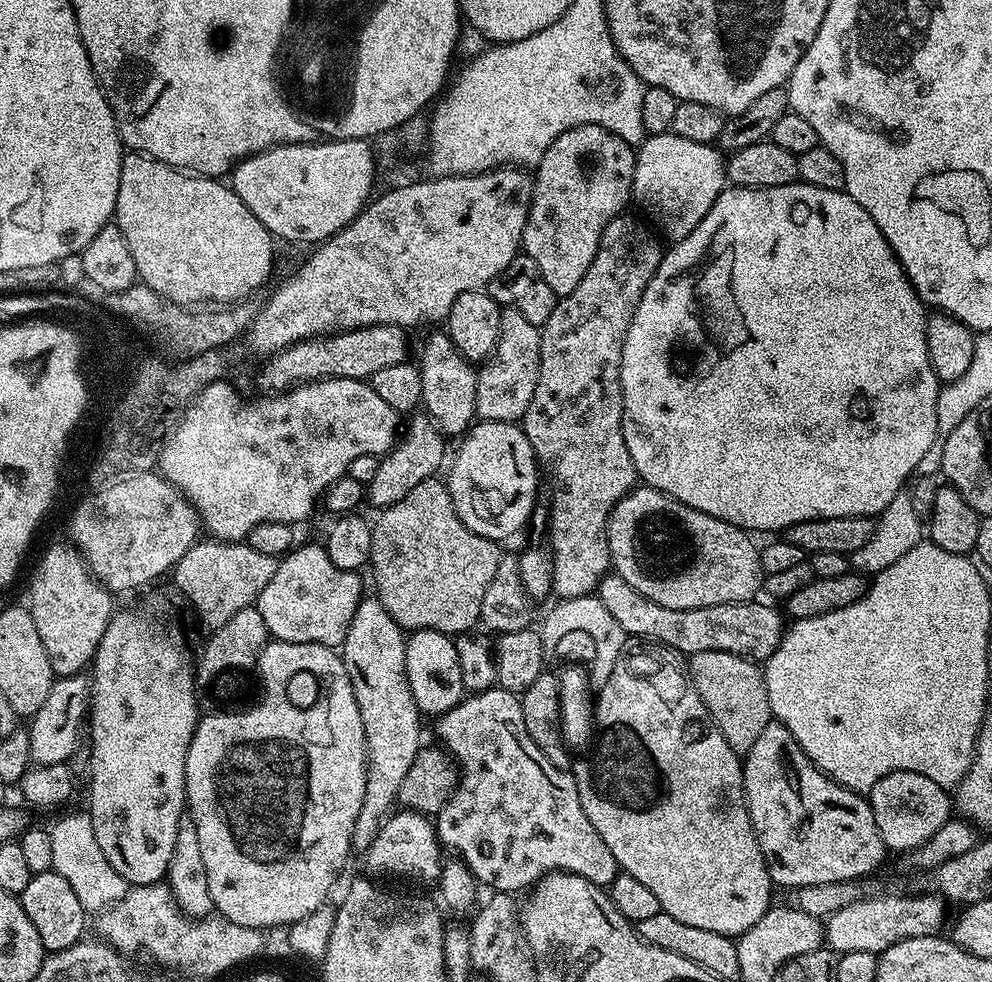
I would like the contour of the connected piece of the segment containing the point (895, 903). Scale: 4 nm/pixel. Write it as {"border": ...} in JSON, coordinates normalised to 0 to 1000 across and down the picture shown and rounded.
{"border":[[[939,911],[883,912],[880,916],[857,919],[857,923],[849,923],[849,927],[830,938],[831,961],[844,971],[861,967],[886,971],[910,957],[945,952],[952,941],[954,921],[947,911]]]}

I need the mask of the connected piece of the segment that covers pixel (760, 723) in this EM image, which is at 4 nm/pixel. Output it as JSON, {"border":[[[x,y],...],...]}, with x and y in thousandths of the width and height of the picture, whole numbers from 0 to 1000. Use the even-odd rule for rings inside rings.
{"border":[[[708,662],[693,669],[692,679],[698,702],[706,709],[728,752],[732,752],[743,768],[753,768],[756,760],[764,756],[764,747],[768,747],[779,732],[767,677],[752,668],[728,662]]]}

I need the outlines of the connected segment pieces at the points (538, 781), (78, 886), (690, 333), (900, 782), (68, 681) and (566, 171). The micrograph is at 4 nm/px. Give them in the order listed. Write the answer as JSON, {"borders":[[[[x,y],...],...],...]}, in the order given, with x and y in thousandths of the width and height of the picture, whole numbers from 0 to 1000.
{"borders":[[[[503,699],[488,702],[485,705],[477,705],[469,708],[462,719],[458,719],[446,726],[445,729],[439,730],[438,737],[440,737],[440,749],[445,754],[441,755],[447,759],[452,769],[460,775],[462,783],[462,793],[456,812],[446,821],[446,825],[439,828],[438,831],[440,852],[451,867],[452,864],[456,867],[453,869],[459,870],[467,876],[468,881],[478,889],[481,897],[487,903],[489,900],[492,906],[496,908],[521,910],[520,908],[526,907],[525,909],[527,909],[529,906],[535,905],[537,900],[541,900],[545,892],[549,892],[552,888],[578,888],[595,898],[599,898],[605,904],[612,905],[616,902],[619,894],[626,889],[624,882],[621,881],[619,870],[615,870],[615,865],[611,862],[611,857],[607,857],[603,845],[599,845],[599,841],[595,841],[595,833],[591,833],[591,825],[587,825],[580,789],[576,785],[558,780],[558,776],[554,776],[554,772],[550,772],[550,768],[546,768],[546,764],[542,764],[542,760],[538,760],[538,752],[534,752],[534,746],[530,744],[530,735],[526,735],[524,709],[521,706],[512,705]]],[[[88,826],[73,827],[63,832],[56,840],[51,840],[50,858],[54,874],[52,887],[63,890],[63,894],[71,898],[86,930],[100,931],[112,921],[118,921],[129,909],[131,902],[123,890],[119,890],[115,882],[107,878],[107,870],[103,870],[103,862],[99,862],[99,853],[95,853],[95,837]]],[[[809,185],[793,187],[792,189],[776,189],[775,191],[743,191],[734,189],[727,195],[726,200],[716,210],[712,222],[692,238],[692,242],[680,245],[677,253],[668,258],[665,270],[655,283],[655,291],[651,291],[651,299],[647,299],[647,308],[643,308],[643,316],[639,316],[639,324],[635,328],[635,336],[631,340],[631,348],[627,352],[627,373],[625,388],[629,402],[629,421],[627,422],[627,442],[631,446],[631,458],[635,458],[635,466],[639,466],[641,484],[652,496],[670,501],[675,507],[696,515],[700,519],[708,519],[708,523],[716,523],[720,527],[728,527],[728,532],[736,532],[750,539],[755,544],[762,542],[789,543],[796,536],[814,530],[825,527],[853,527],[854,525],[886,526],[893,515],[905,502],[912,500],[917,486],[923,481],[925,470],[929,470],[933,458],[946,451],[946,401],[950,394],[944,386],[938,373],[938,360],[933,352],[933,311],[928,305],[917,283],[911,278],[911,273],[905,267],[899,252],[893,246],[889,234],[885,234],[885,226],[861,206],[850,193],[829,193],[825,189],[817,189]]],[[[898,786],[893,788],[880,800],[879,805],[874,808],[873,814],[879,821],[881,837],[885,837],[885,845],[891,854],[892,865],[899,867],[900,864],[900,869],[903,870],[916,868],[932,859],[962,827],[962,815],[957,803],[946,800],[946,796],[933,792],[933,788],[921,788],[920,786]]],[[[88,687],[61,688],[53,691],[50,707],[46,715],[33,729],[26,744],[30,752],[32,778],[63,778],[77,766],[77,757],[81,754],[81,736],[86,736],[91,725],[91,692]]],[[[584,126],[558,141],[538,171],[536,209],[528,231],[527,260],[538,263],[561,303],[587,287],[611,226],[635,208],[641,157],[638,148],[602,126]]]]}

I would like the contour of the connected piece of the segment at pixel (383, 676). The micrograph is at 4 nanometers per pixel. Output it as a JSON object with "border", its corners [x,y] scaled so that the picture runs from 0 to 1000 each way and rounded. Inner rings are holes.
{"border":[[[367,609],[364,610],[361,621],[357,621],[353,642],[349,642],[349,650],[345,657],[349,686],[353,690],[353,699],[361,715],[361,727],[365,727],[365,743],[369,743],[369,764],[371,765],[369,813],[365,813],[365,825],[361,825],[361,837],[357,837],[355,849],[356,865],[363,870],[371,867],[389,832],[396,826],[400,818],[401,800],[405,800],[405,792],[409,792],[409,787],[413,784],[425,760],[425,754],[423,754],[425,726],[417,715],[417,707],[413,707],[413,695],[409,690],[408,651],[408,641],[403,640],[401,633],[397,633],[397,629],[393,629],[389,617],[385,617],[385,613],[378,609],[372,609],[372,611]]]}

